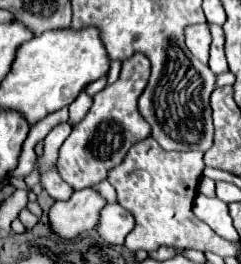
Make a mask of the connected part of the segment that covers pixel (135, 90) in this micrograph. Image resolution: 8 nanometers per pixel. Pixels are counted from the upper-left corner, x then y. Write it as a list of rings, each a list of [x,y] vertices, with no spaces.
[[[134,55],[122,63],[120,79],[114,85],[104,87],[90,107],[88,115],[72,127],[70,137],[60,147],[58,169],[62,171],[62,179],[74,189],[84,189],[98,185],[106,179],[108,171],[120,165],[128,153],[128,149],[142,139],[150,137],[150,125],[142,119],[138,111],[138,97],[144,93],[150,77],[150,61],[146,55]]]

